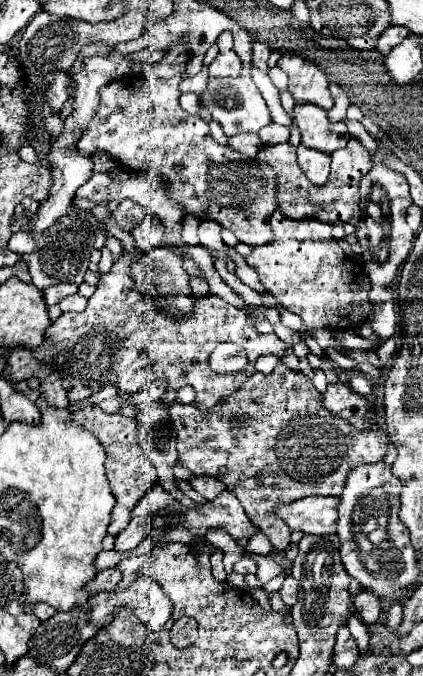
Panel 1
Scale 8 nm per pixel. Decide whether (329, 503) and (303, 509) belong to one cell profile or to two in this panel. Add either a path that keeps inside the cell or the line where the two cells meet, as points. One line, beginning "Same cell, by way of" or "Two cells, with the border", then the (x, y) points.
Same cell, by way of (316, 506)

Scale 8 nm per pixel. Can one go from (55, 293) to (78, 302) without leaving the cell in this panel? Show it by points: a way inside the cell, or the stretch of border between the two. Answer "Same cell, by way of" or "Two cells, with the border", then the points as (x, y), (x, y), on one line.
Two cells, with the border (58, 304), (65, 297), (77, 294)

